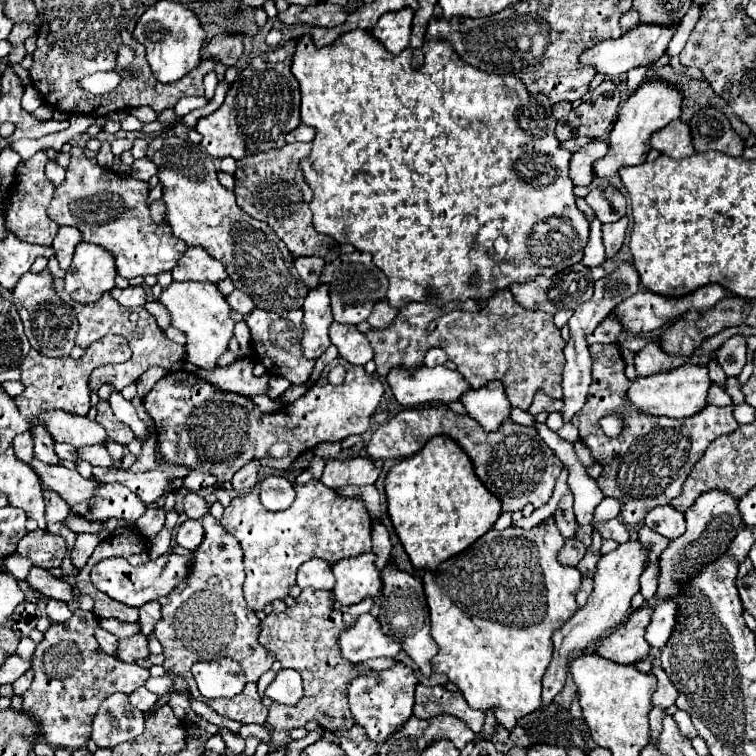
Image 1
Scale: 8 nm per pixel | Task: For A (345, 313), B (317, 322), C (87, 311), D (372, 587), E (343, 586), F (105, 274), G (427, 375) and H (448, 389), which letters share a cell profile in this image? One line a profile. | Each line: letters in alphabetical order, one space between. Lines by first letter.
A
B
C
D E
F
G H

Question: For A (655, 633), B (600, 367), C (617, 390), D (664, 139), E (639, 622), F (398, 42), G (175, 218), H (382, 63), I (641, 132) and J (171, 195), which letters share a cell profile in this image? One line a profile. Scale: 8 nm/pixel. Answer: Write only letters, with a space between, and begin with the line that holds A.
A
B C
D
E
F
G J
H
I

